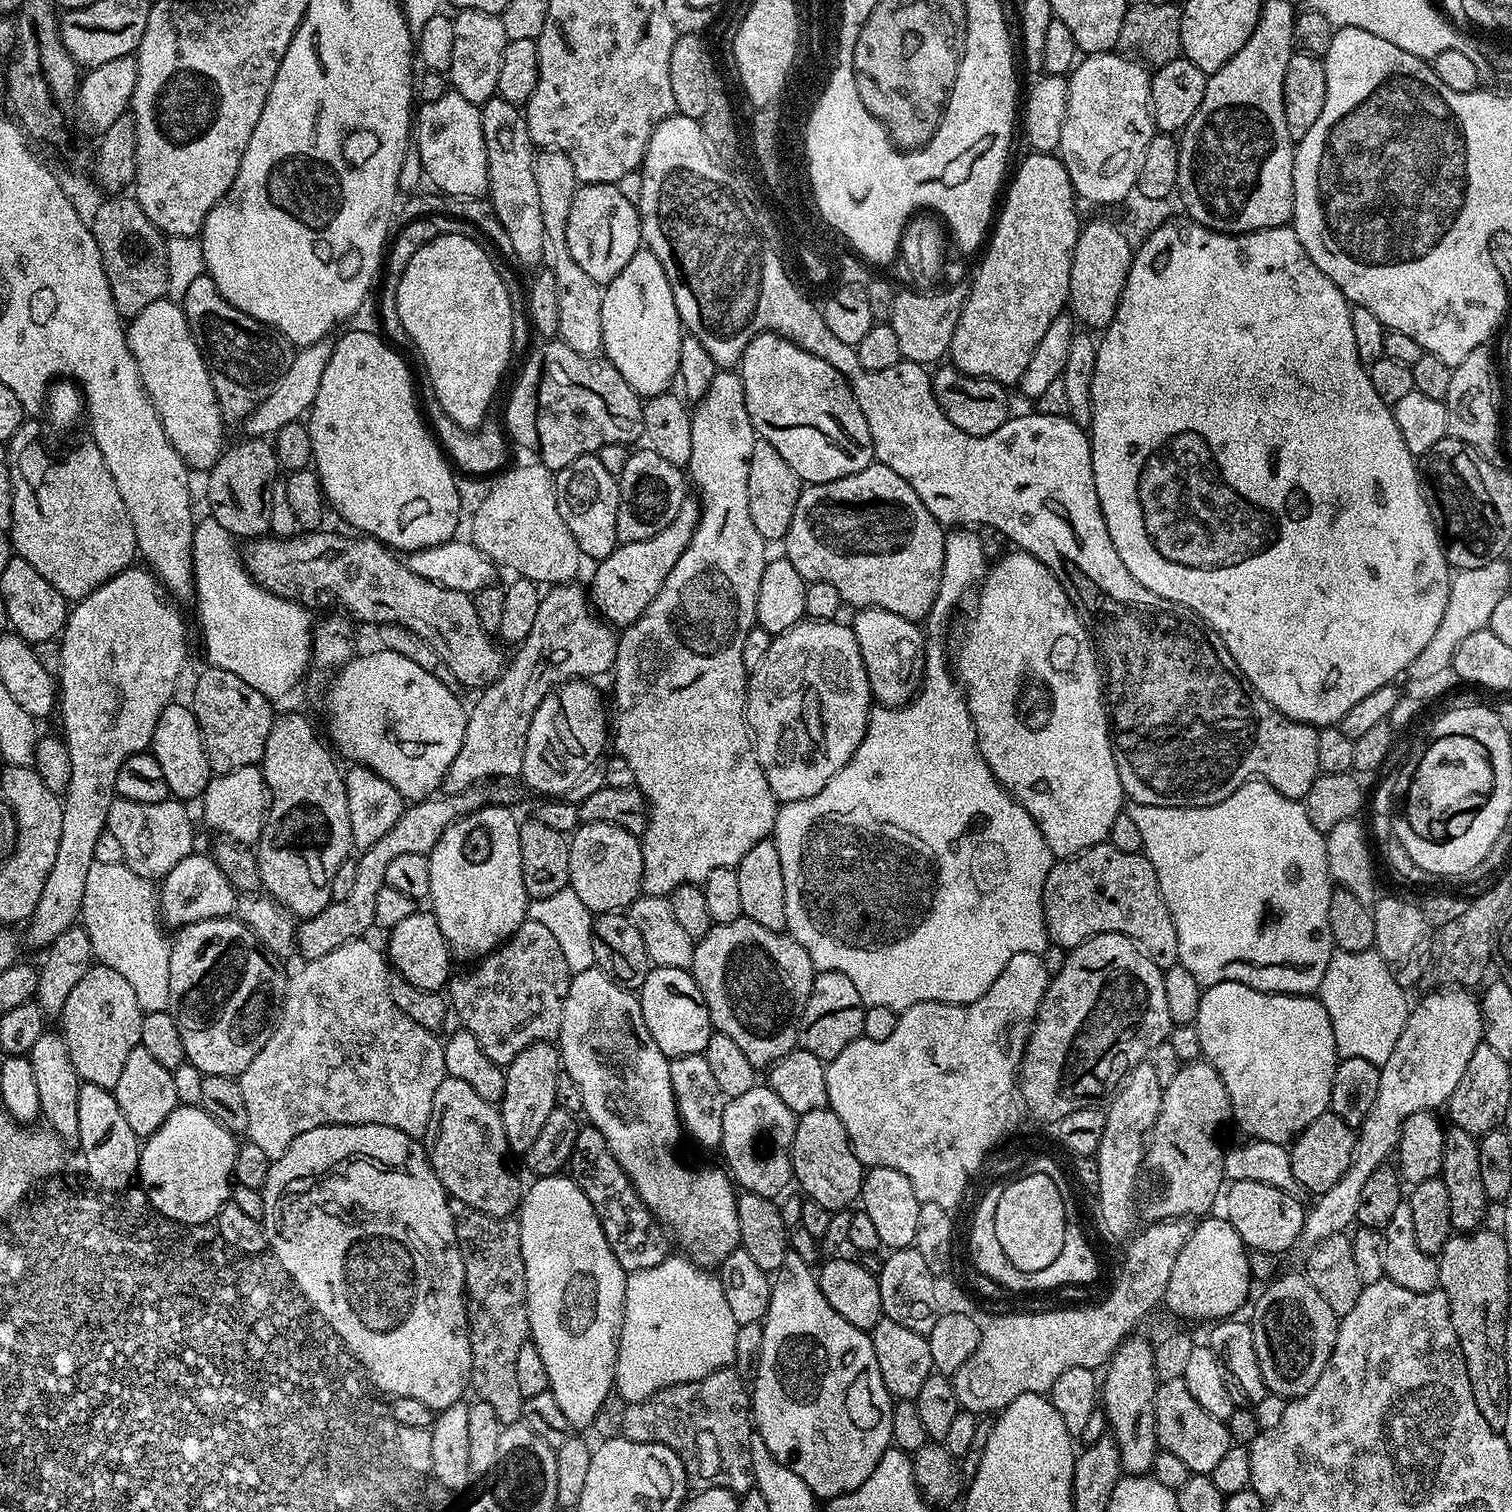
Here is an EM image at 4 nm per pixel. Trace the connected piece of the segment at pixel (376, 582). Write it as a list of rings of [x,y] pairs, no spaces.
[[[312,530],[307,533],[308,536],[303,540],[303,535],[297,534],[289,536],[287,538],[282,536],[274,536],[271,534],[265,534],[259,538],[252,538],[247,541],[248,544],[243,545],[242,559],[244,561],[245,568],[248,569],[248,573],[252,575],[252,580],[261,588],[265,588],[266,591],[274,593],[276,596],[281,596],[287,600],[292,600],[295,604],[303,604],[305,608],[309,610],[316,610],[319,604],[337,604],[340,609],[343,610],[353,621],[361,620],[364,624],[373,624],[373,626],[379,626],[382,624],[396,624],[398,627],[408,628],[414,634],[422,638],[424,642],[428,642],[433,650],[442,657],[448,664],[450,670],[453,671],[454,678],[460,686],[465,688],[476,688],[475,690],[483,689],[485,686],[497,680],[500,676],[502,669],[506,664],[506,656],[496,649],[497,641],[487,632],[482,626],[482,622],[478,622],[478,610],[474,610],[474,602],[472,596],[467,592],[459,592],[458,590],[448,589],[442,587],[442,585],[436,584],[434,581],[428,581],[424,577],[420,577],[418,574],[409,570],[407,563],[393,549],[388,545],[380,543],[378,540],[371,538],[356,538],[360,540],[347,540],[344,536],[339,536],[336,532],[324,532],[325,530]]]

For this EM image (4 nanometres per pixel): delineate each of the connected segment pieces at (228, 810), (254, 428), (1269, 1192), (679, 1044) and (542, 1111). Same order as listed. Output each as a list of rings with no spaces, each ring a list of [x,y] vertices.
[[[251,764],[233,772],[213,775],[202,797],[204,820],[221,837],[245,846],[255,845],[262,834],[264,817],[268,814],[268,784],[264,781],[263,767]]]
[[[325,338],[314,342],[310,346],[300,348],[289,359],[286,374],[276,384],[276,388],[263,400],[259,406],[243,421],[243,435],[248,438],[268,438],[282,426],[300,420],[311,409],[314,398],[318,398],[318,386],[322,383],[322,373],[326,370],[326,362],[330,362],[333,341]]]
[[[1231,1181],[1223,1197],[1223,1211],[1226,1213],[1226,1219],[1232,1223],[1234,1230],[1238,1230],[1242,1242],[1249,1249],[1257,1248],[1260,1252],[1284,1252],[1287,1248],[1294,1247],[1296,1240],[1298,1244],[1304,1235],[1306,1208],[1296,1199],[1293,1193],[1266,1186],[1264,1182]]]
[[[653,967],[638,990],[638,999],[642,1018],[646,1018],[646,1026],[664,1056],[675,1058],[703,1053],[714,1029],[702,990],[689,969]]]
[[[546,1040],[526,1046],[526,1050],[522,1050],[522,1054],[514,1058],[514,1062],[506,1065],[506,1090],[498,1107],[502,1126],[506,1130],[506,1142],[513,1153],[528,1153],[530,1146],[534,1146],[534,1138],[538,1138],[538,1133],[542,1131],[546,1118],[550,1118],[550,1114],[558,1107],[556,1087],[561,1070],[559,1047]]]

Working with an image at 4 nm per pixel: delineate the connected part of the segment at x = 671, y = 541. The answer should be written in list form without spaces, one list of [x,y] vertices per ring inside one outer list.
[[[685,498],[674,522],[666,526],[666,530],[658,530],[654,538],[646,538],[642,542],[620,542],[609,556],[595,565],[596,573],[592,576],[590,600],[595,611],[607,623],[623,630],[632,624],[650,606],[662,590],[662,582],[674,570],[674,562],[682,558],[686,546],[690,546],[690,538],[694,538],[694,530],[700,521],[700,501],[696,498]]]

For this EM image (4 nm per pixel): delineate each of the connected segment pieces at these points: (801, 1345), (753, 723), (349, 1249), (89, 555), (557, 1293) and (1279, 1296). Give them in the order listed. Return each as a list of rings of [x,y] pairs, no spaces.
[[[789,1251],[782,1262],[782,1266],[771,1277],[772,1293],[770,1294],[770,1306],[766,1310],[762,1321],[762,1346],[760,1361],[757,1364],[756,1375],[750,1384],[750,1399],[752,1401],[752,1422],[754,1425],[755,1435],[764,1443],[764,1448],[785,1468],[788,1472],[793,1472],[795,1479],[801,1484],[810,1486],[810,1490],[821,1501],[827,1502],[846,1494],[850,1490],[858,1490],[870,1474],[874,1474],[874,1466],[882,1462],[882,1454],[892,1444],[892,1406],[894,1398],[886,1390],[882,1382],[882,1373],[878,1370],[878,1358],[874,1358],[874,1346],[872,1345],[871,1335],[858,1326],[850,1326],[830,1302],[826,1302],[825,1296],[816,1281],[817,1273],[813,1265],[802,1262],[798,1254]]]
[[[809,620],[789,632],[772,637],[770,650],[757,668],[751,669],[744,719],[748,721],[756,757],[770,782],[777,801],[789,804],[810,798],[850,762],[868,729],[868,714],[874,707],[864,659],[851,627],[836,620]]]
[[[327,1124],[314,1130],[306,1130],[306,1134],[294,1138],[294,1142],[290,1142],[290,1146],[286,1150],[286,1154],[282,1154],[282,1158],[269,1163],[266,1182],[262,1189],[264,1194],[264,1218],[262,1223],[265,1232],[268,1234],[271,1255],[276,1256],[278,1262],[282,1262],[286,1274],[292,1276],[293,1282],[296,1283],[296,1289],[307,1298],[311,1308],[336,1331],[336,1337],[339,1338],[341,1345],[350,1353],[353,1361],[361,1369],[363,1369],[362,1367],[365,1368],[363,1371],[366,1373],[367,1379],[373,1385],[376,1383],[382,1391],[388,1392],[387,1395],[389,1397],[405,1396],[406,1398],[418,1398],[418,1402],[426,1402],[426,1406],[439,1410],[451,1404],[461,1403],[463,1396],[460,1395],[464,1391],[466,1393],[469,1391],[472,1378],[472,1355],[470,1354],[470,1334],[468,1333],[468,1301],[464,1295],[464,1263],[462,1262],[460,1247],[456,1241],[456,1219],[452,1217],[452,1206],[448,1192],[442,1186],[438,1174],[434,1174],[432,1162],[425,1145],[423,1148],[420,1143],[421,1141],[417,1137],[406,1134],[402,1130],[394,1130],[394,1126],[378,1126],[377,1124]]]
[[[36,418],[29,419],[21,424],[20,429],[14,433],[11,440],[7,441],[6,451],[8,453],[8,476],[12,480],[12,526],[10,529],[10,539],[12,551],[15,555],[22,557],[54,590],[58,590],[69,601],[75,602],[82,599],[86,594],[93,592],[98,586],[105,584],[110,578],[114,578],[120,572],[125,572],[133,567],[137,559],[136,539],[134,538],[134,526],[130,522],[130,514],[126,510],[126,502],[122,502],[122,494],[118,494],[118,486],[114,486],[114,478],[110,478],[110,470],[106,470],[106,458],[102,458],[102,450],[90,438],[76,440],[71,444],[68,440],[59,440],[41,421]]]
[[[571,1175],[541,1176],[523,1189],[518,1219],[522,1234],[522,1262],[526,1278],[526,1306],[530,1342],[542,1356],[546,1366],[548,1391],[554,1394],[562,1414],[573,1429],[584,1428],[600,1412],[604,1399],[614,1392],[616,1355],[624,1321],[624,1295],[628,1276],[618,1266],[618,1258],[602,1234],[598,1214],[590,1206],[590,1198],[578,1190]]]
[[[1304,1274],[1298,1276],[1280,1276],[1251,1305],[1250,1323],[1254,1334],[1254,1351],[1258,1354],[1258,1366],[1262,1366],[1262,1378],[1269,1393],[1274,1396],[1295,1398],[1306,1394],[1322,1374],[1330,1354],[1334,1350],[1336,1335],[1340,1329],[1338,1317],[1330,1305],[1314,1290]]]

